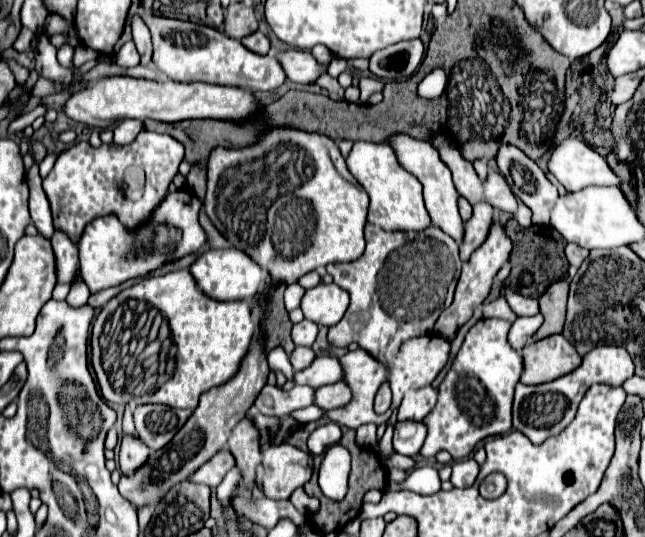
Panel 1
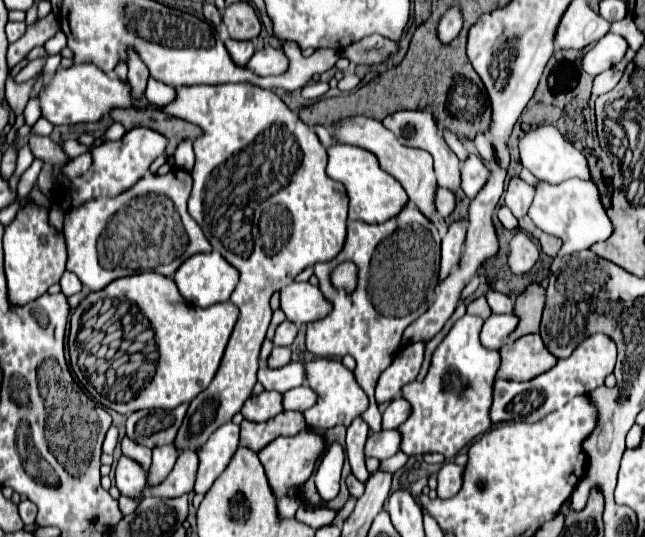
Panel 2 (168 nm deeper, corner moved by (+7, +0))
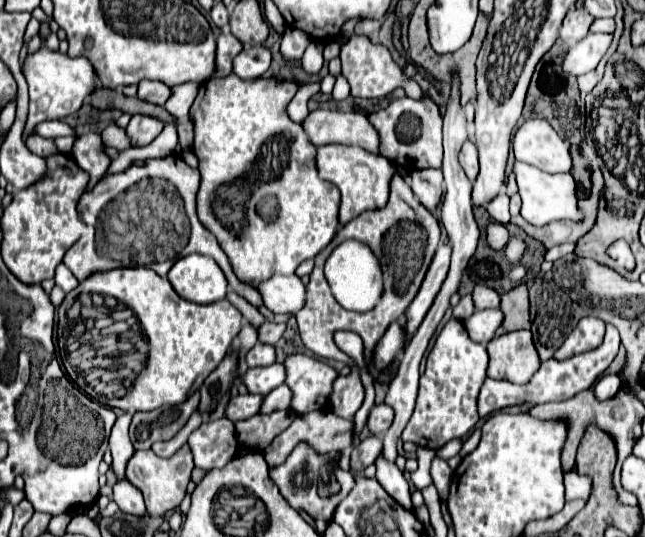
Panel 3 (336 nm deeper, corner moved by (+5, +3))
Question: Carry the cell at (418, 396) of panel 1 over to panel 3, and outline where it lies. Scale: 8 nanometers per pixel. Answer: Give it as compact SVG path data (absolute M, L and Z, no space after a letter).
M375 405L369 413L369 419L367 419L367 427L371 429L373 435L383 435L389 425L393 421L393 409L389 405Z

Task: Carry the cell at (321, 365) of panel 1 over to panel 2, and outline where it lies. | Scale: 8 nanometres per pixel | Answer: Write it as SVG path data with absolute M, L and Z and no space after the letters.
M289 362L277 370L271 370L266 365L260 365L259 372L257 372L257 382L261 382L265 390L277 390L283 394L289 388L303 384L303 364L301 362Z

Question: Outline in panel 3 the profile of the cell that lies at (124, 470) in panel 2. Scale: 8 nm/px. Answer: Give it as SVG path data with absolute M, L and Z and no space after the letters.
M123 477L121 481L117 481L117 485L113 487L113 501L119 505L119 509L123 513L145 515L143 493L137 487L133 487L133 483L127 477Z

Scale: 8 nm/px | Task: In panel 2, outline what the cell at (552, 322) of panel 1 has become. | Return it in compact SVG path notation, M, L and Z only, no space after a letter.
M529 284L523 294L515 300L515 316L519 318L517 328L509 334L509 340L517 340L525 334L537 334L539 332L539 320L545 304L545 288L539 284Z

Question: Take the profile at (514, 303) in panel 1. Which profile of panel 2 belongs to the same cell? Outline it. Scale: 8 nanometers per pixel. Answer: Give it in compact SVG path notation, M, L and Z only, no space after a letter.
M491 290L491 292L485 294L485 298L487 298L487 304L489 304L489 308L493 312L505 312L505 314L507 312L513 312L513 300L509 296Z

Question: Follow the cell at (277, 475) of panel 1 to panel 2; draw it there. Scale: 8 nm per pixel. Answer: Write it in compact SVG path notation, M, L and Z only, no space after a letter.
M303 428L299 434L295 436L279 436L277 440L273 440L271 444L267 444L261 452L259 452L259 460L265 468L265 474L269 478L269 484L275 492L277 498L281 496L287 496L289 494L289 488L295 486L295 484L303 484L313 468L315 468L315 462L317 458L321 456L321 452L325 450L325 438L317 432L313 432L311 428Z

